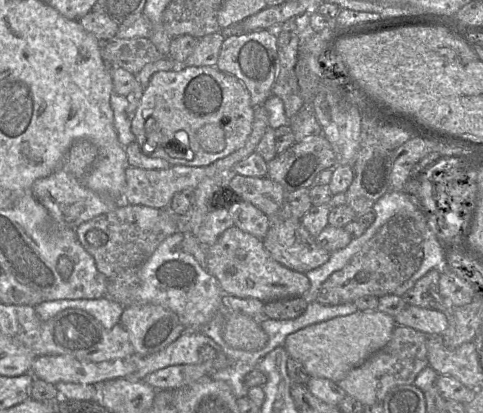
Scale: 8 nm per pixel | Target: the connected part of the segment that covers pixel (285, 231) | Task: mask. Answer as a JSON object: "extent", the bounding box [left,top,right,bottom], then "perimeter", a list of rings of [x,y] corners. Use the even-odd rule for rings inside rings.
{"extent":[263,220,331,274],"perimeter":[[[271,220],[263,244],[275,261],[304,274],[325,264],[331,256],[304,228],[301,220]]]}

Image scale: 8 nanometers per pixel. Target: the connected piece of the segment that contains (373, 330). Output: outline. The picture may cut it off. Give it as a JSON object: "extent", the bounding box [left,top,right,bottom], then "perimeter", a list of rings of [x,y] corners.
{"extent":[284,311,396,382],"perimeter":[[[356,311],[327,321],[309,325],[289,334],[284,347],[289,357],[299,361],[310,377],[339,382],[353,368],[384,347],[391,339],[396,322],[381,311]]]}

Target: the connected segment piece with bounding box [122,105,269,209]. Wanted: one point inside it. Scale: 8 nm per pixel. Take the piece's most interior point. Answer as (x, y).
(151, 188)

